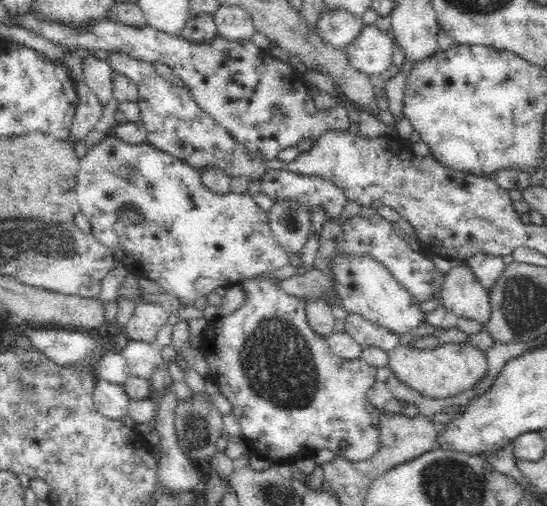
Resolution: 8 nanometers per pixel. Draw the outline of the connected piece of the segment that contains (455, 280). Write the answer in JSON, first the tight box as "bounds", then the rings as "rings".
{"bounds":[441,266,491,327],"rings":[[[453,266],[444,277],[441,292],[444,307],[457,319],[473,320],[487,327],[491,319],[490,296],[467,266]]]}

